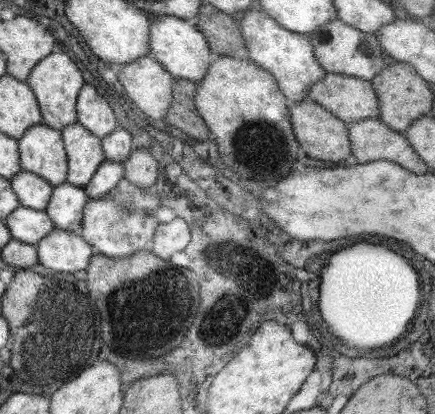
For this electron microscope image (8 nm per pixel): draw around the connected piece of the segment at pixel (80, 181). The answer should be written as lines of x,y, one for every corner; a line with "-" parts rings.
77,122
59,131
63,141
63,148
67,159
67,174
65,182
74,187
83,188
92,177
93,171
105,159
101,146
101,139
92,135

